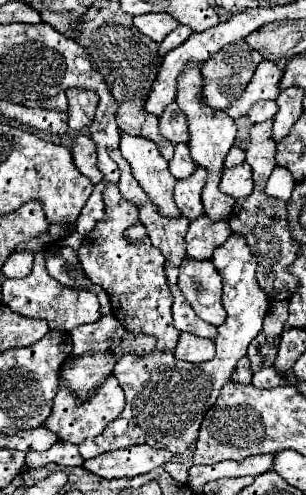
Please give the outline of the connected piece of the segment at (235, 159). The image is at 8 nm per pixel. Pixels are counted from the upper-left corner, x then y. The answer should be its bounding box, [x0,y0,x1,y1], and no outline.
[226,141,244,169]

